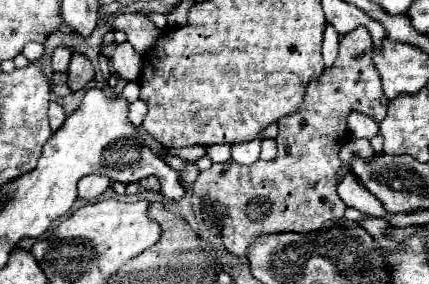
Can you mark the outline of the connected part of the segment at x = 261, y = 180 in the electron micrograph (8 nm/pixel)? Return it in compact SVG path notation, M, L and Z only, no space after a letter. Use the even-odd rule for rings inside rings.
M357 28L355 32L349 32L347 36L339 38L339 56L333 64L333 68L325 68L319 80L313 80L307 90L303 104L297 112L281 118L279 134L277 134L277 158L271 162L257 160L251 166L241 166L235 162L225 164L213 164L209 170L199 172L193 192L201 198L219 200L227 208L227 218L223 220L223 246L237 256L247 256L247 248L251 240L275 232L299 232L309 234L319 230L327 220L339 220L343 218L345 204L337 196L337 184L339 184L339 150L343 144L351 140L351 134L347 130L347 116L351 112L361 112L377 122L383 120L387 114L387 98L381 88L379 72L375 70L373 58L371 58L371 36L365 28Z

